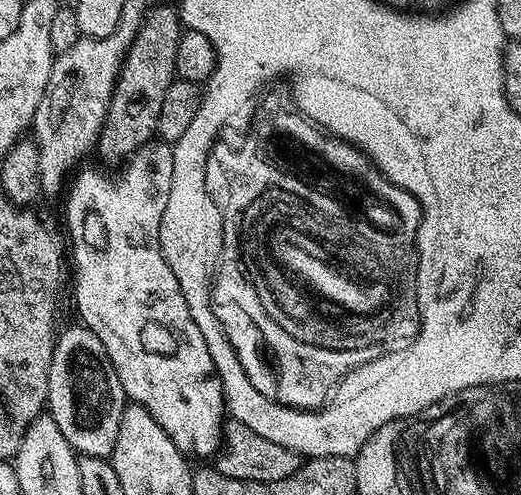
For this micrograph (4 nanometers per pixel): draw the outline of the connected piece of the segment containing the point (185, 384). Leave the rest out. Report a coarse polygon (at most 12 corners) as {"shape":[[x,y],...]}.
{"shape":[[173,152],[66,187],[78,321],[184,456],[225,399],[159,243]]}

